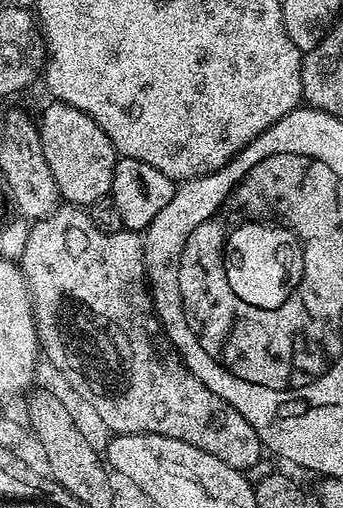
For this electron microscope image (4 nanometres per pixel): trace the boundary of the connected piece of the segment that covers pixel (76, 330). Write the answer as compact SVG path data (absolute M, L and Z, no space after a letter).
M64 204L28 228L21 268L27 280L31 298L35 300L36 309L38 309L35 315L35 328L40 336L39 342L47 345L45 349L48 350L50 358L54 358L60 370L66 372L70 392L76 398L77 396L84 397L91 404L92 411L99 416L96 417L98 424L113 427L114 433L152 433L153 435L165 435L169 439L181 439L181 443L193 443L193 447L201 447L201 451L209 451L209 455L217 455L221 463L229 463L229 467L234 469L249 471L258 461L264 460L265 450L259 441L257 431L253 431L253 427L249 427L249 423L245 423L245 419L241 419L241 415L233 411L233 407L229 407L225 399L213 395L213 391L209 391L209 387L205 387L205 383L201 383L201 379L197 379L197 375L189 371L189 367L183 362L182 357L171 344L171 340L164 333L163 326L160 325L155 315L155 306L149 292L147 264L143 262L143 239L140 234L130 231L106 233L95 226L86 208Z

